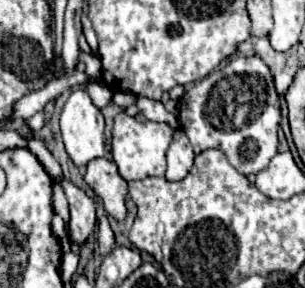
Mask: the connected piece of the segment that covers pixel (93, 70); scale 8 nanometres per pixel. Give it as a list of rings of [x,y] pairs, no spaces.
[[[80,50],[79,60],[82,60],[86,65],[85,73],[89,77],[89,82],[94,83],[101,77],[100,60]]]

